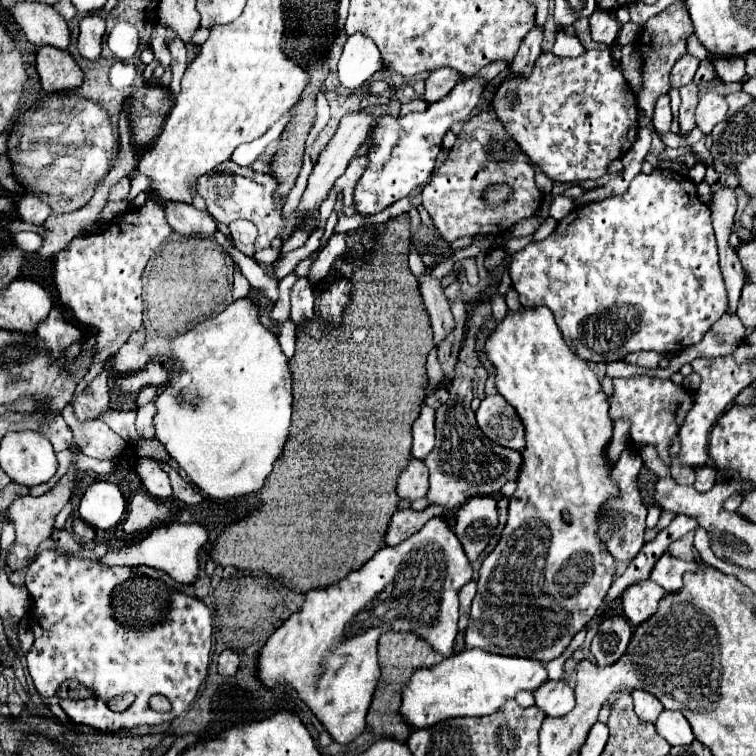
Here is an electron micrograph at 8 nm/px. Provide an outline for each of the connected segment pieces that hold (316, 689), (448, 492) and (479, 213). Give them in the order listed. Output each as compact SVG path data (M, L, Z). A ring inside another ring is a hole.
M434 516L424 528L408 540L392 548L378 550L360 570L348 574L334 586L312 590L298 612L294 612L264 644L258 660L258 674L266 686L288 684L296 690L296 698L304 700L308 708L320 718L330 736L338 744L348 744L366 728L366 714L380 682L378 640L384 632L412 632L424 638L444 658L454 654L454 640L458 636L458 592L472 580L472 566L460 540L442 516Z
M456 378L456 380L452 380L452 384L448 388L452 388L452 400L448 400L448 404L442 404L436 410L436 446L424 462L430 470L430 490L426 494L426 500L430 504L440 504L446 510L454 510L454 508L460 508L462 504L466 504L468 498L472 498L472 496L492 496L492 494L500 492L500 488L506 482L516 482L520 468L524 464L524 458L518 450L494 444L488 436L482 434L482 430L476 424L474 412L470 410L470 402L474 398L470 378Z
M492 106L480 116L470 118L458 134L458 142L450 150L446 162L432 174L430 182L422 188L422 206L432 216L444 240L454 242L462 236L488 236L502 234L522 218L530 218L542 204L542 192L534 182L534 168L522 156L518 144L504 132ZM506 182L512 184L514 196L504 208L486 208L480 192L486 184Z

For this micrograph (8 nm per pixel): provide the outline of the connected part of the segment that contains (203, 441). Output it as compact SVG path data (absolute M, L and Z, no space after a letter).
M252 296L234 300L224 312L172 338L170 350L170 366L180 364L182 370L172 368L166 388L160 388L154 398L154 438L190 482L210 498L226 500L258 492L282 452L292 414L288 356L282 352L278 336L262 326L258 300Z

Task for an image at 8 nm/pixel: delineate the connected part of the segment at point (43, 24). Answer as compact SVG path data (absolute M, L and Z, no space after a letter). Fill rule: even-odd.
M18 2L10 8L10 16L16 20L16 24L20 24L32 44L50 44L64 50L68 48L68 24L52 6L40 2Z

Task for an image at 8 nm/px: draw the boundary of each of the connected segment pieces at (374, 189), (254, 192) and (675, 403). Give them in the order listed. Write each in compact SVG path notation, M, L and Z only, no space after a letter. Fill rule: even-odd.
M464 80L462 84L456 84L456 88L444 100L428 104L428 110L422 114L414 112L402 118L394 118L394 116L378 118L372 132L372 146L368 150L370 162L366 166L364 176L358 180L354 192L358 214L362 216L378 214L386 206L408 196L416 186L424 184L434 170L434 162L442 148L444 134L454 124L464 122L470 116L472 108L478 104L482 90L484 90L484 82Z
M230 160L228 162L222 162L216 170L212 172L206 172L198 178L196 182L196 190L198 194L206 200L208 204L208 212L220 222L220 224L230 224L232 220L238 220L238 218L244 218L244 220L250 220L252 224L258 226L258 242L254 244L256 250L264 250L264 248L270 248L272 240L276 236L284 236L288 238L290 232L292 232L292 224L296 224L296 212L292 216L292 220L286 224L282 220L282 204L278 206L274 202L274 186L276 182L266 174L262 174L262 180L258 180L254 184L254 172L250 170L250 178L248 178L248 168L242 168L242 166L236 166L232 164Z
M632 376L632 378L614 378L614 394L608 398L610 404L610 418L612 422L616 420L624 420L630 424L630 446L634 450L644 450L646 446L654 446L658 456L664 460L666 466L672 466L672 458L670 458L670 444L672 440L678 436L680 426L688 414L688 410L694 404L694 394L688 392L684 386L674 384L672 380L662 380L662 378L652 378L652 376Z

